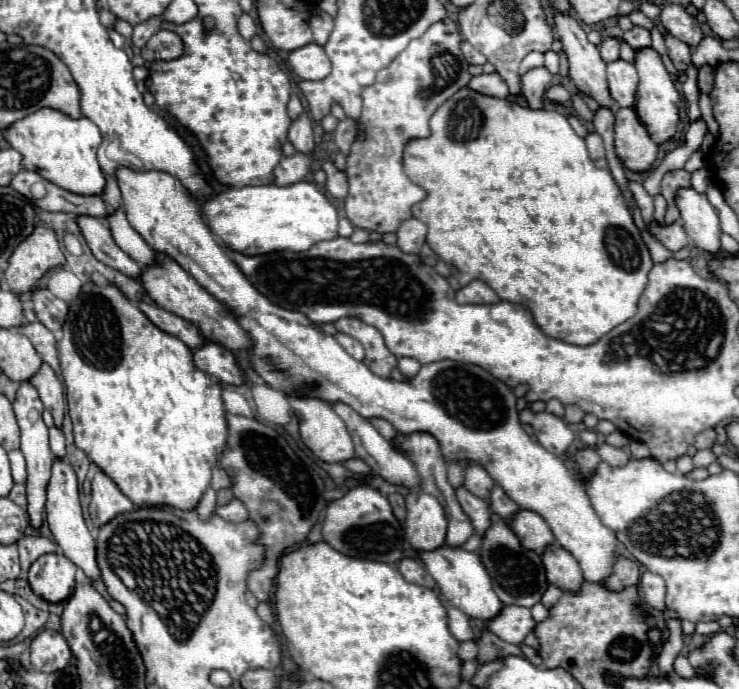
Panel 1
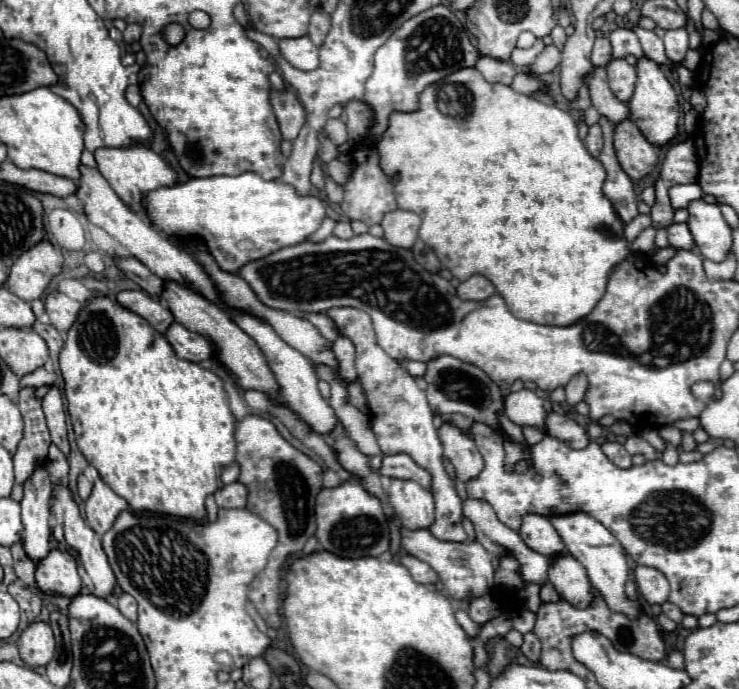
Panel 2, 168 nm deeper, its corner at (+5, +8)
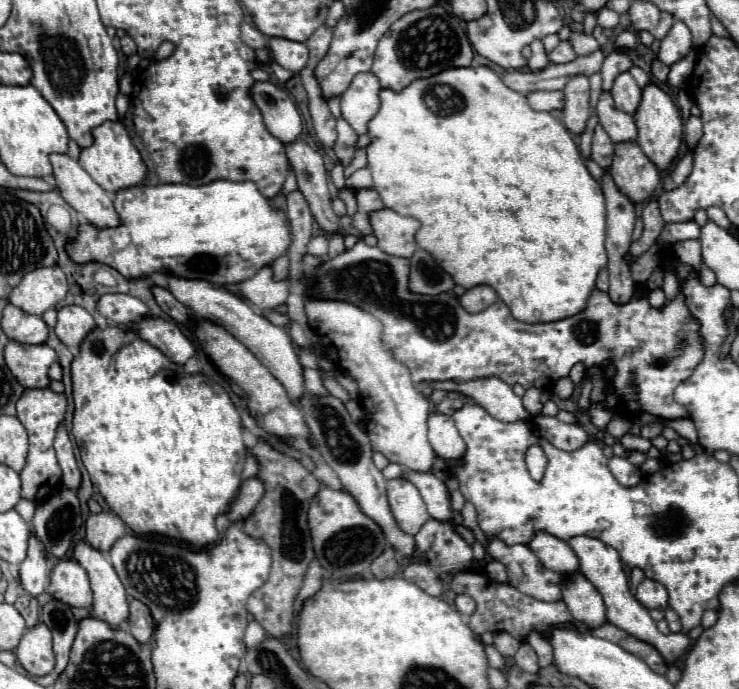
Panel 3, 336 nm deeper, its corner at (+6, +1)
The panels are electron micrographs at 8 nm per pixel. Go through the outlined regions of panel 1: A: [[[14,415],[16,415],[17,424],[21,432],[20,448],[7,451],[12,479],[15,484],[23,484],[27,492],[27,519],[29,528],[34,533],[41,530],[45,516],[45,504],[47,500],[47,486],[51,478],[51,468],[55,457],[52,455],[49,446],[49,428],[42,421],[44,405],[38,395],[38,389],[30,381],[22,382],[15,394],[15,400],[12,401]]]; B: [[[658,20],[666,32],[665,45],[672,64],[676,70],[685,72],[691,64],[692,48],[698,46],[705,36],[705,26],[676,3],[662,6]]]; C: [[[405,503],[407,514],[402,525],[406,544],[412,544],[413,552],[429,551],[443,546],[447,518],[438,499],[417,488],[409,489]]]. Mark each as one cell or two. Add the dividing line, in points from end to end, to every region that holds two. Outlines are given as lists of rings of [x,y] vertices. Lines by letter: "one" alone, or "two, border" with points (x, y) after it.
A: two, border (19, 449), (26, 462), (25, 485)
B: two, border (666, 34), (671, 34), (692, 47)
C: one

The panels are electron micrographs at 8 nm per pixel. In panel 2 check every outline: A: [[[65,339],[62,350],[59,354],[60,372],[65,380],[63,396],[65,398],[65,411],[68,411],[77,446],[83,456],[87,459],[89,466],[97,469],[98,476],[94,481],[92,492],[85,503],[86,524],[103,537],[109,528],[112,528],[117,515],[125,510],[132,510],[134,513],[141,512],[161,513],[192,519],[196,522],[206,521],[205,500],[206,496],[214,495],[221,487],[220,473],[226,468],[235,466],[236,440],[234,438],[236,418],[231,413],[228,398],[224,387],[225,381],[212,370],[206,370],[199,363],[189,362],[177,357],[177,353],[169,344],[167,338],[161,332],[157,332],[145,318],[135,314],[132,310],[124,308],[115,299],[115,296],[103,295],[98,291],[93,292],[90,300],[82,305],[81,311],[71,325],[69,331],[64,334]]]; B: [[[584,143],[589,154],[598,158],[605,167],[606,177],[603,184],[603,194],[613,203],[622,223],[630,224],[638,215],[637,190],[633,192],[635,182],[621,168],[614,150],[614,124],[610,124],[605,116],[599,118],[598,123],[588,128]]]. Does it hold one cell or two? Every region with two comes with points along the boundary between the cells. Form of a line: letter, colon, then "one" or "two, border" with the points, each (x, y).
A: two, border (99, 477), (120, 495), (130, 508)
B: two, border (598, 123), (603, 141), (598, 157)

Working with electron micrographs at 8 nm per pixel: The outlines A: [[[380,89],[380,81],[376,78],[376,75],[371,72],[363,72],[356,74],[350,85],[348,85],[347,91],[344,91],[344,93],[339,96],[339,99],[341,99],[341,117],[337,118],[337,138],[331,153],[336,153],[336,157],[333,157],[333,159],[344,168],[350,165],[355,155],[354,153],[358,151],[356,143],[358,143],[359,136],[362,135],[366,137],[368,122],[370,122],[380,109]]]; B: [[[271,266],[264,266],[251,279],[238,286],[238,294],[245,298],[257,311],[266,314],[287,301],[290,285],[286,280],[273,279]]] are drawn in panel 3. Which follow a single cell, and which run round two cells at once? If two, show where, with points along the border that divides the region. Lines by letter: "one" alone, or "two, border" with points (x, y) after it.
A: two, border (341, 117), (350, 126), (358, 136)
B: one

